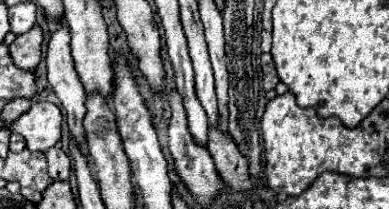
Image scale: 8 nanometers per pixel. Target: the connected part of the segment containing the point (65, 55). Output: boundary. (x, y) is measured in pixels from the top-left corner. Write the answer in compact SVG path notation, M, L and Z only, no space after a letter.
M59 24L59 28L53 32L51 40L49 40L49 50L47 50L47 80L51 84L51 88L55 90L57 98L61 100L65 112L67 112L67 126L69 126L69 132L71 132L71 138L73 142L79 146L79 150L89 156L87 152L87 138L85 138L85 128L83 128L83 118L85 118L85 92L83 92L83 84L79 84L79 76L75 76L75 68L73 68L73 60L71 60L71 48L69 48L69 40L71 40L71 34L67 32L67 24Z

